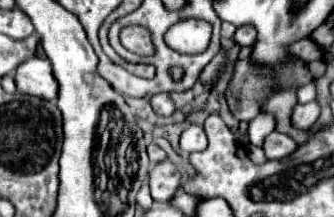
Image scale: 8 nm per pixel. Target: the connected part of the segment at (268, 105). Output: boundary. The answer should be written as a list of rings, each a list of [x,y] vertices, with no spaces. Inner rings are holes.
[[[290,87],[290,89],[276,91],[276,93],[268,93],[266,99],[264,99],[262,105],[260,105],[260,111],[262,111],[262,113],[272,113],[274,119],[276,119],[276,131],[290,135],[298,145],[302,145],[302,143],[306,143],[306,139],[310,137],[310,129],[296,129],[296,127],[290,123],[292,109],[294,109],[294,105],[298,103],[296,89],[298,89],[298,87]]]

